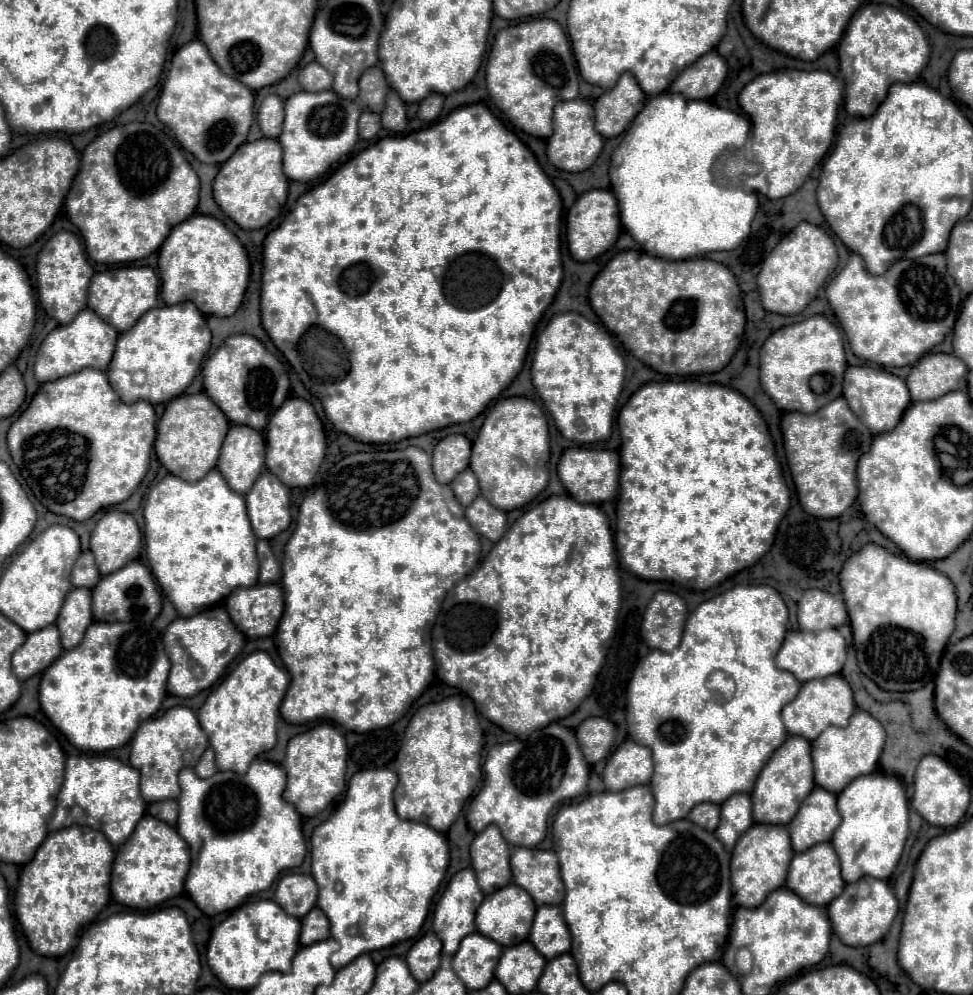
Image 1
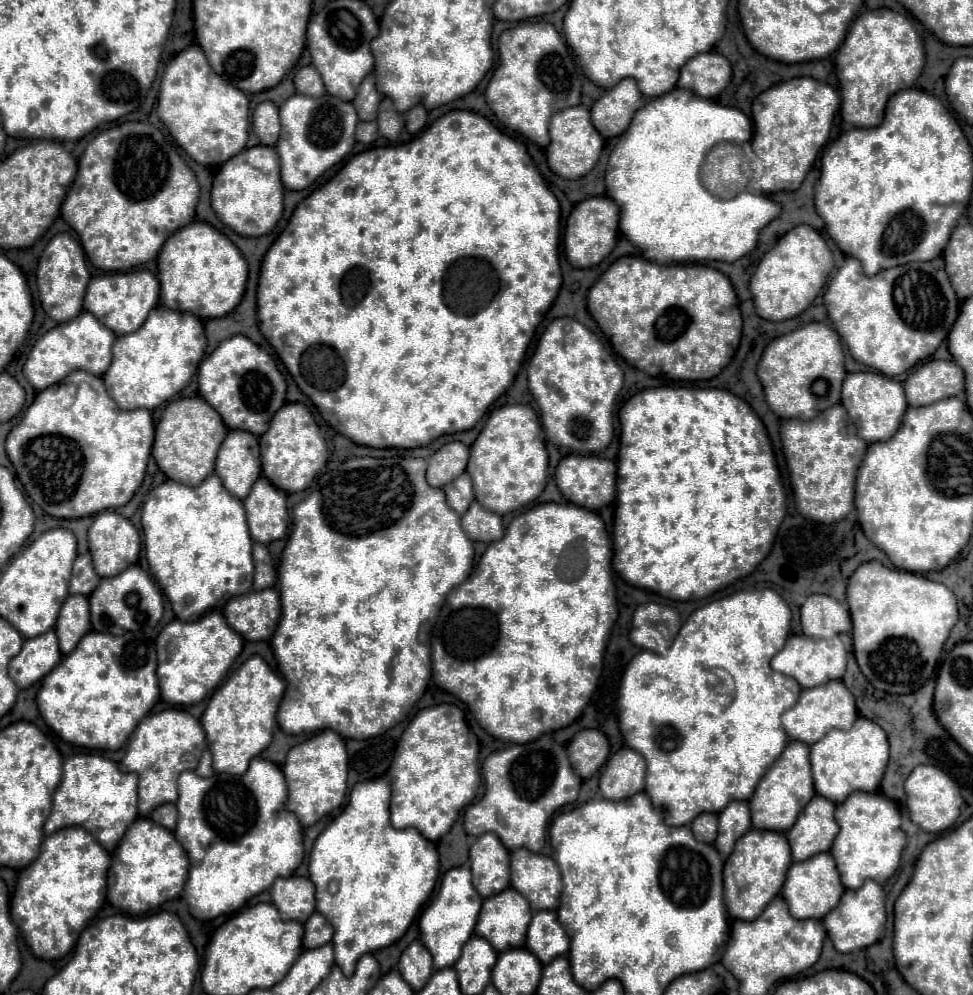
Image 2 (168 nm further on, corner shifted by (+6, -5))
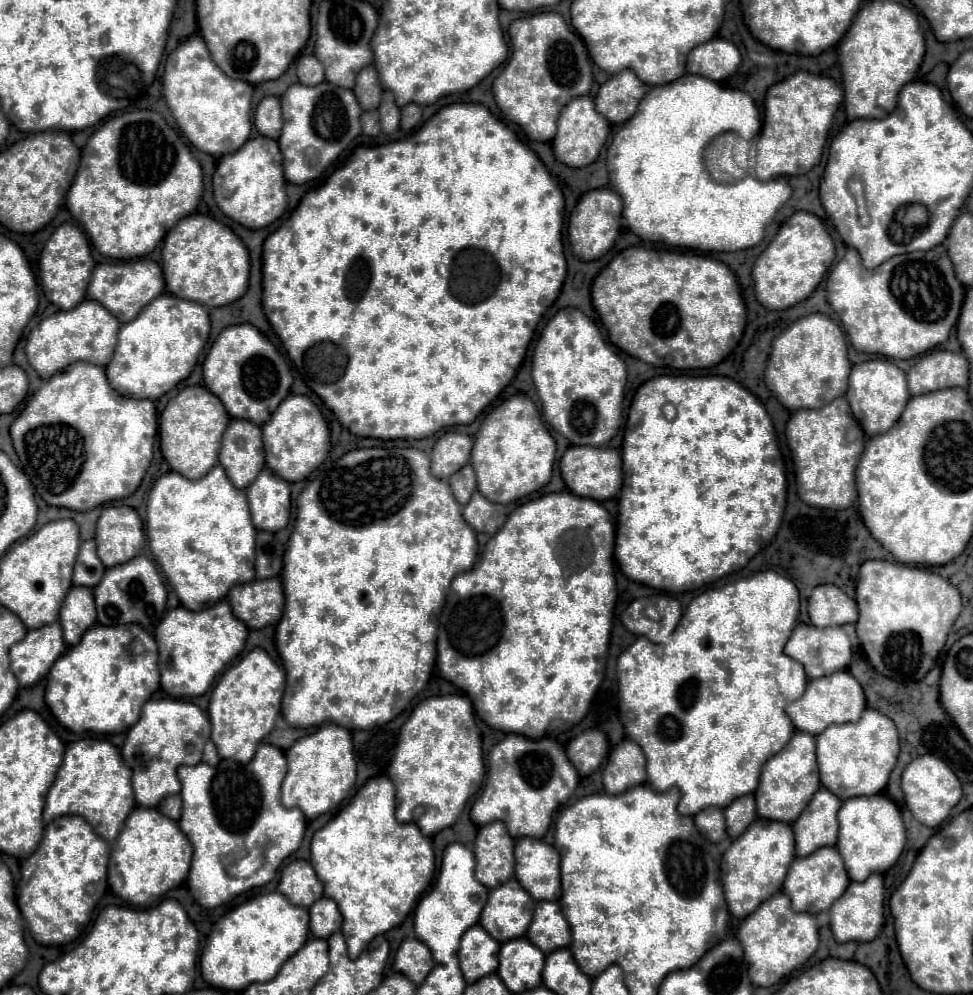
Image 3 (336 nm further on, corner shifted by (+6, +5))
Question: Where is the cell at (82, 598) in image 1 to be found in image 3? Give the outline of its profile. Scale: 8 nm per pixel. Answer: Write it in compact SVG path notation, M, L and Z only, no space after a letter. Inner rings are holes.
M71 586L69 594L65 596L59 612L59 624L65 634L67 644L77 644L81 634L95 624L95 606L93 594L89 588Z

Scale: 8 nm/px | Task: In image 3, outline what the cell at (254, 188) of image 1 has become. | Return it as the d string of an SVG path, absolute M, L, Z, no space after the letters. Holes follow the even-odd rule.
M257 136L247 140L237 152L221 158L213 174L213 198L221 212L245 228L265 228L281 218L287 208L283 158L273 138Z

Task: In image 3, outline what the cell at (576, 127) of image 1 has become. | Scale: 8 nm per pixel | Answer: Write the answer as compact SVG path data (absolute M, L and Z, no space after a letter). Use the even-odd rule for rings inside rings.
M577 96L559 112L557 134L553 138L555 158L571 168L589 166L591 162L595 162L603 144L607 142L607 134L609 134L609 122L605 118L601 118L601 114L595 112L593 98L591 96Z

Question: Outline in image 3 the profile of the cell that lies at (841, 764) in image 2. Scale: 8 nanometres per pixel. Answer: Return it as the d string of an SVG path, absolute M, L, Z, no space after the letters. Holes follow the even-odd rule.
M867 708L861 720L851 724L833 724L817 736L817 765L820 776L820 788L824 787L837 794L837 798L853 798L853 794L879 794L887 786L889 772L893 770L899 754L899 736L891 718L883 716L877 710Z

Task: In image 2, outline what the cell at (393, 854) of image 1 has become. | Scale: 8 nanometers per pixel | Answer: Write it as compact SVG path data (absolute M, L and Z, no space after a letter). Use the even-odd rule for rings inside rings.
M375 778L357 782L343 812L319 834L311 850L309 878L317 888L317 912L321 912L335 928L335 964L345 972L345 976L351 976L355 972L355 964L363 954L391 946L407 932L419 908L430 900L428 898L431 897L439 876L439 856L435 844L425 840L415 828L393 828L389 820L389 798L391 786L387 780Z

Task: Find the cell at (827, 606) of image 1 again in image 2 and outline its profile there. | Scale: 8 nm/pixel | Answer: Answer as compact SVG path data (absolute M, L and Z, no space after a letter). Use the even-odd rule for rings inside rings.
M813 594L801 606L803 634L809 638L833 638L853 628L849 610L835 598Z

